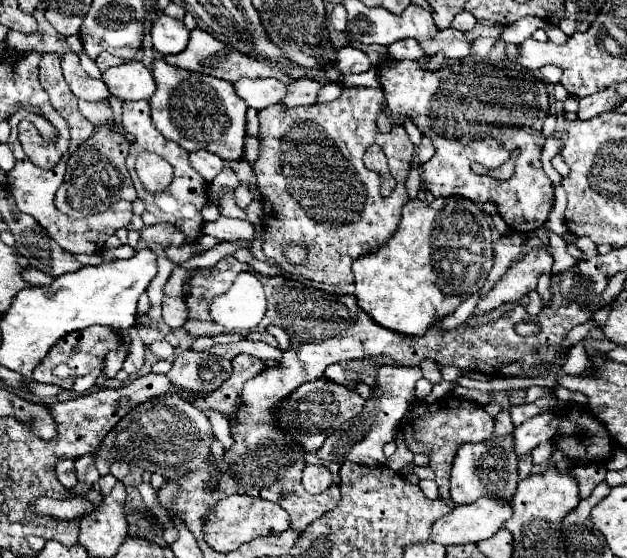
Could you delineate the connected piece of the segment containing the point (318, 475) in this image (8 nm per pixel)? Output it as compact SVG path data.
M307 465L303 469L303 487L307 493L321 493L329 489L331 473L323 465Z

